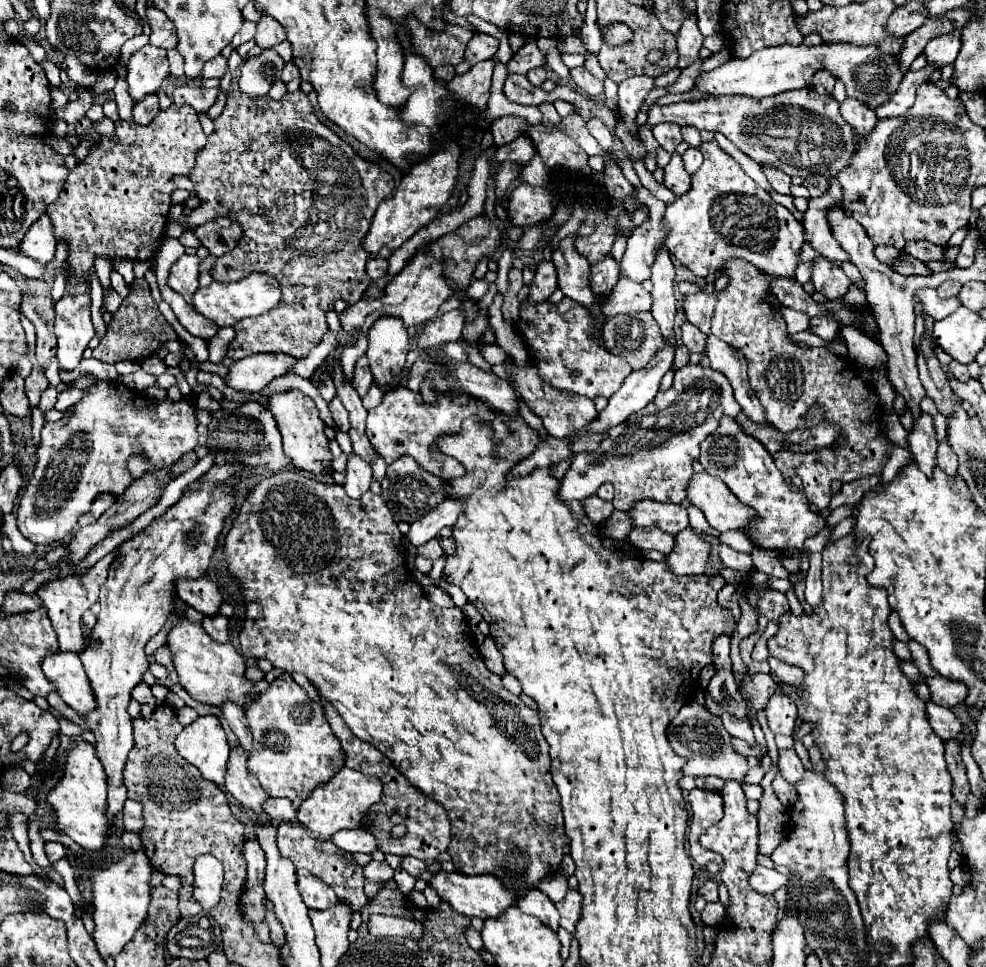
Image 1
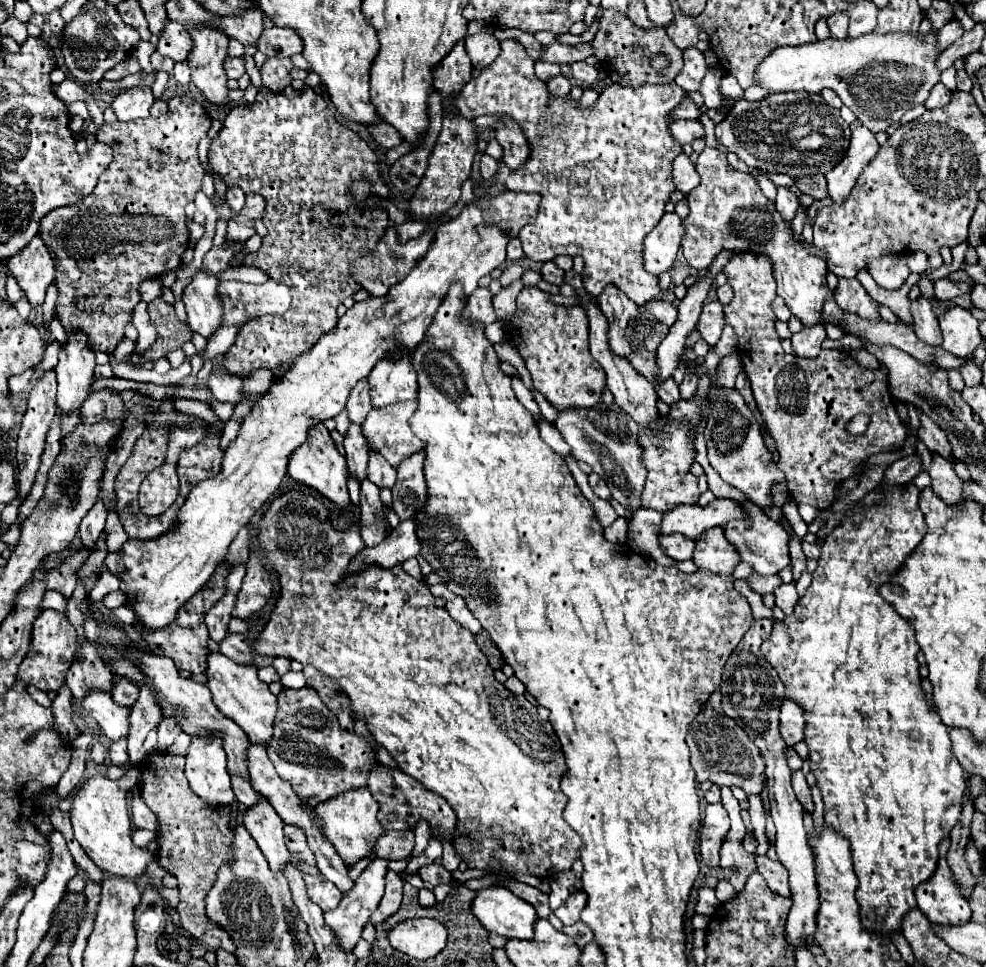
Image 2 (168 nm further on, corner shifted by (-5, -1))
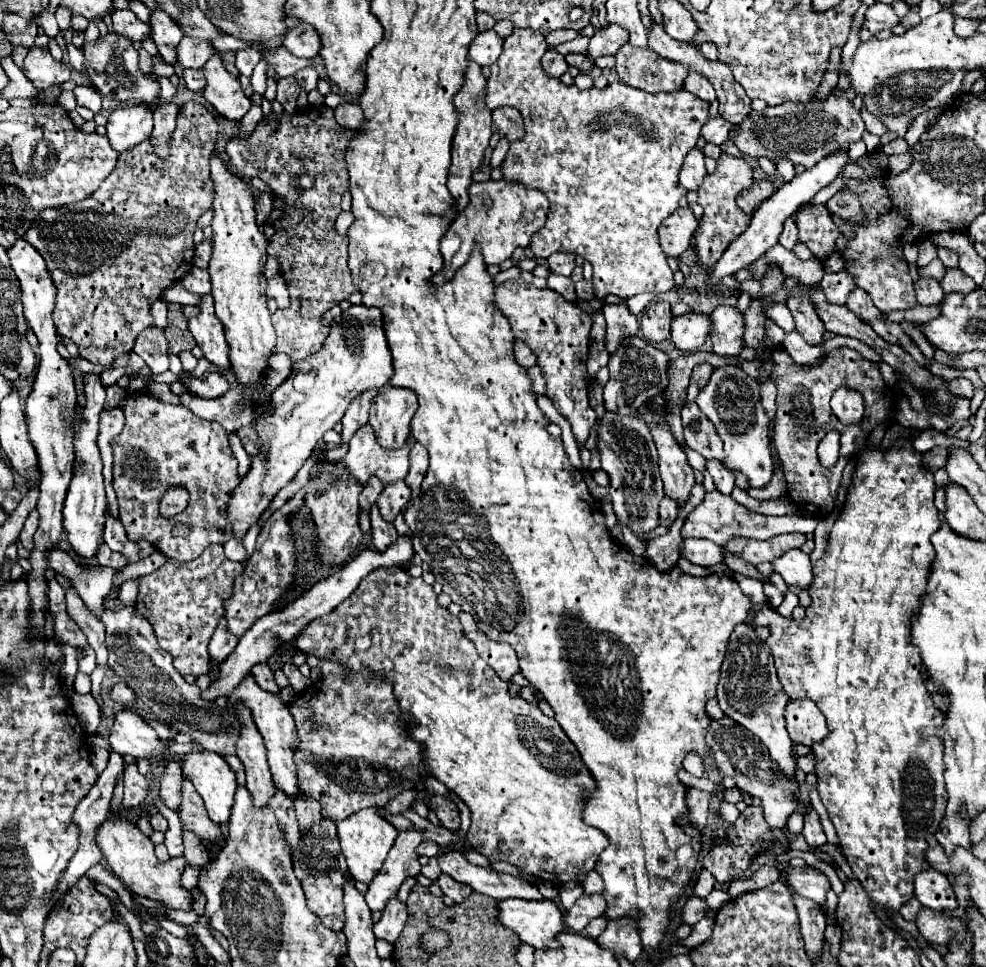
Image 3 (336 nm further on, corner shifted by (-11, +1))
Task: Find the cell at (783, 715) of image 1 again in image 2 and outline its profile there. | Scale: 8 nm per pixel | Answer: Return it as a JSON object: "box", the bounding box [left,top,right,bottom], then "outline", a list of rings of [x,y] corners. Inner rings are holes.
{"box":[780,699,804,747],"outline":[[[790,699],[780,705],[780,735],[788,747],[804,739],[804,715],[802,707]]]}

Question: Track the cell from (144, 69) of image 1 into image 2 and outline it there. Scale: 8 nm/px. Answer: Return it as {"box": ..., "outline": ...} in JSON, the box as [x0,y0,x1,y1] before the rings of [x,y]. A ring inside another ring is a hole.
{"box":[112,87,154,121],"outline":[[[132,87],[114,99],[112,109],[118,121],[136,121],[150,117],[152,103],[154,103],[154,95],[150,87]]]}

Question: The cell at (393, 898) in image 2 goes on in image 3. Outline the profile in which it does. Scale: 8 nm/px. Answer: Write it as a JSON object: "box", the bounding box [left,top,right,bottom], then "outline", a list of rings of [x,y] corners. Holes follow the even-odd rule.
{"box":[372,899,408,943],"outline":[[[390,899],[388,905],[384,907],[384,911],[382,911],[382,919],[372,929],[376,939],[384,939],[388,943],[396,943],[396,939],[400,937],[400,931],[404,929],[406,917],[408,917],[406,903]]]}

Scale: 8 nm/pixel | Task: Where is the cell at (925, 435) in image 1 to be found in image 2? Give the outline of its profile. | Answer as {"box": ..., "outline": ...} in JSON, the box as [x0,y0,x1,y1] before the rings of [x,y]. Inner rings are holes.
{"box":[928,453,962,505],"outline":[[[932,453],[932,465],[928,469],[932,477],[932,489],[936,495],[940,495],[948,505],[956,505],[962,501],[962,481],[950,467],[950,461],[944,457],[938,457],[938,453]]]}

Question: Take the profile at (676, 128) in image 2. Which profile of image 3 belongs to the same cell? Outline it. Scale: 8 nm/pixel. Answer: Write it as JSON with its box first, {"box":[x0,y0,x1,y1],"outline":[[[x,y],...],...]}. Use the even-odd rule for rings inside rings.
{"box":[702,117,734,145],"outline":[[[724,117],[708,119],[708,123],[702,127],[702,137],[714,145],[722,145],[724,141],[728,141],[728,133],[732,131],[732,127],[734,125],[728,123]]]}

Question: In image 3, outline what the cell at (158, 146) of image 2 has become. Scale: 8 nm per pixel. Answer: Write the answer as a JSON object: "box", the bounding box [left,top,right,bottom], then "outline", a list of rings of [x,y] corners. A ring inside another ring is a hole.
{"box":[24,101,218,365],"outline":[[[188,101],[182,105],[178,119],[176,119],[176,131],[172,133],[170,139],[170,157],[166,161],[158,159],[152,151],[150,141],[146,139],[144,143],[140,143],[138,147],[134,147],[132,151],[126,151],[118,157],[118,165],[112,171],[112,175],[108,175],[102,183],[102,187],[92,193],[88,199],[80,201],[80,203],[72,203],[68,207],[52,207],[52,209],[44,209],[40,211],[40,215],[36,215],[32,227],[24,233],[24,241],[32,243],[32,247],[44,257],[46,267],[50,271],[50,277],[56,285],[56,307],[54,307],[54,323],[56,329],[62,337],[72,339],[78,345],[78,353],[82,359],[88,359],[92,363],[100,363],[100,365],[112,365],[120,355],[130,353],[134,347],[136,337],[152,325],[152,315],[150,315],[150,305],[154,301],[158,301],[164,293],[164,289],[168,289],[170,285],[178,283],[180,279],[184,279],[184,275],[188,275],[188,271],[192,269],[192,259],[194,259],[194,243],[192,243],[192,235],[196,229],[196,221],[202,213],[206,213],[212,207],[212,181],[210,181],[210,169],[208,169],[208,157],[214,151],[214,143],[216,143],[216,133],[218,133],[218,123],[216,119],[210,115],[210,111],[206,107],[202,107],[196,101]]]}

